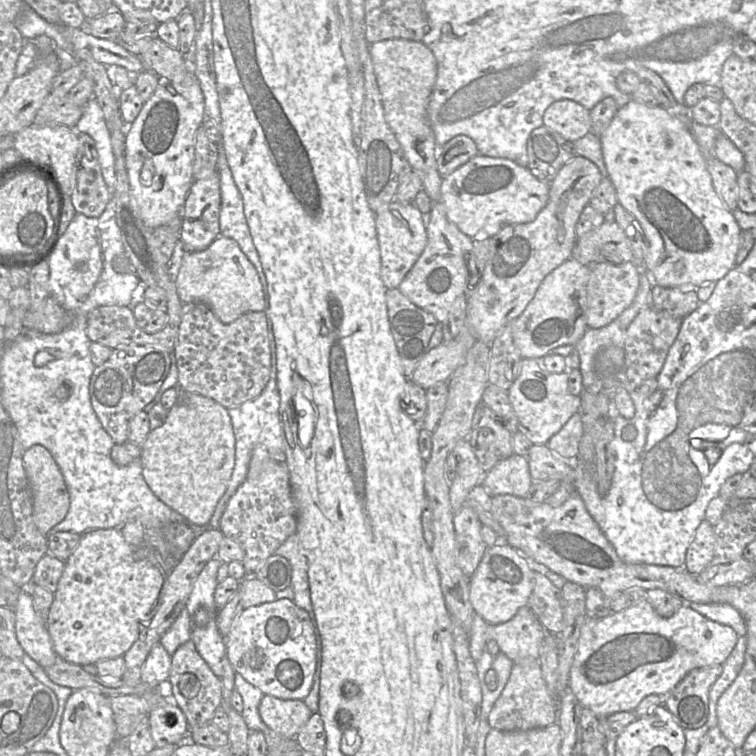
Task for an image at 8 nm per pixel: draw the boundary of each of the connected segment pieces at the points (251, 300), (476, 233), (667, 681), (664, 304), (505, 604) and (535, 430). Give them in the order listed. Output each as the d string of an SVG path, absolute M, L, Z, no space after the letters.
M219 235L205 250L184 251L175 283L184 303L207 305L224 324L253 311L265 312L266 294L257 270L234 239Z
M477 154L442 179L441 194L447 218L471 238L488 237L504 226L533 221L549 200L549 183L540 181L527 166L500 157Z
M647 599L604 618L587 614L570 669L569 688L597 717L633 711L648 695L665 697L691 670L722 665L738 638L730 626L711 621L687 606L664 618Z
M657 284L651 289L651 305L681 319L693 312L700 303L694 289L668 288Z
M505 542L486 549L478 567L470 578L469 599L476 614L489 624L509 621L518 610L528 605L533 588L531 561Z
M522 358L521 372L507 391L518 420L518 431L533 444L547 445L567 421L579 413L582 399L568 390L568 374L551 373L540 364L540 360Z

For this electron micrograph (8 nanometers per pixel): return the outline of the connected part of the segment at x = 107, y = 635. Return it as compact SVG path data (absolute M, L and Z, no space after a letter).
M119 528L95 529L80 535L78 546L65 561L46 628L59 657L66 662L84 666L123 657L162 604L172 569L158 550L145 543L128 543Z

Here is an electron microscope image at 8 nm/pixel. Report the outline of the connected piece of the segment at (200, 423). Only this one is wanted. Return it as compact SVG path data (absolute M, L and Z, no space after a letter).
M178 390L176 403L163 424L150 431L141 445L142 475L155 496L197 526L209 526L216 506L225 494L235 467L235 435L228 409L207 397Z

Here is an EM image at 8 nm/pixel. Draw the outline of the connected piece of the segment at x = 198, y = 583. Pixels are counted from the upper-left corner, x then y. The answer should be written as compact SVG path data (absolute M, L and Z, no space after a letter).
M219 558L210 560L197 577L185 606L191 617L199 608L205 608L207 611L217 614L218 608L214 600L214 592L218 585L218 569L223 562Z

